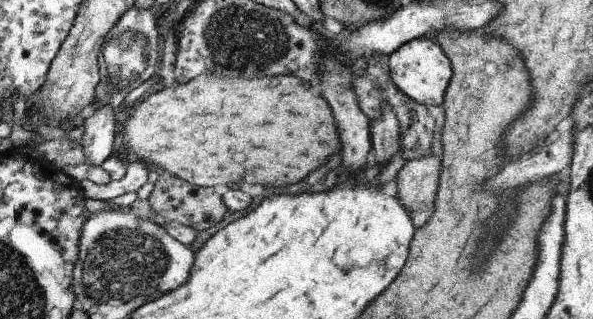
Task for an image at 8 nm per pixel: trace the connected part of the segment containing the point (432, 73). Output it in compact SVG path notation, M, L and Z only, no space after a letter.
M419 37L402 44L396 51L388 55L388 71L391 82L406 97L417 104L439 106L443 102L443 94L447 82L451 78L451 66L440 46L432 39Z

